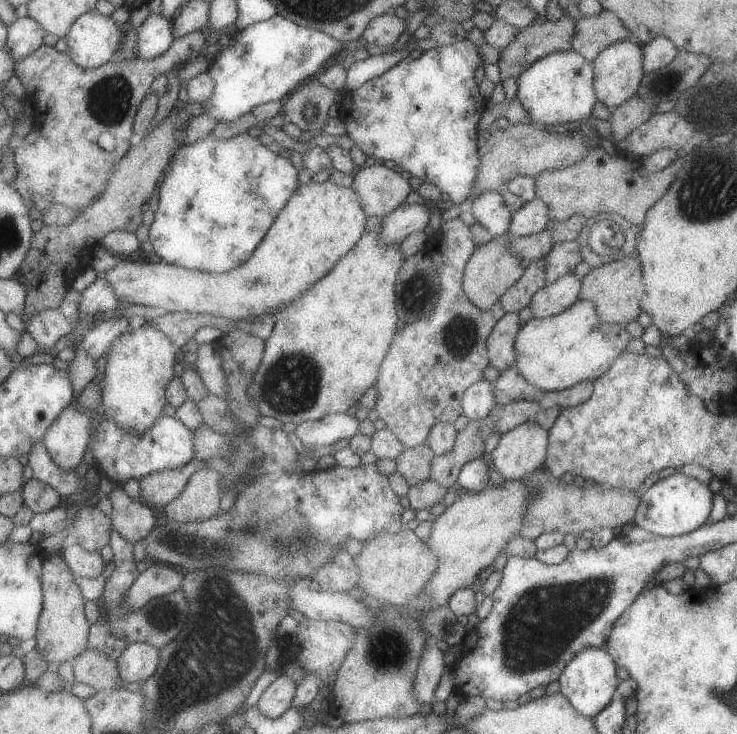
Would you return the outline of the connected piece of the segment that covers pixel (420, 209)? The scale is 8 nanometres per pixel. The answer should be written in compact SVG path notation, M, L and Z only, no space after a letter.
M401 204L385 216L382 226L382 244L400 244L406 236L424 231L432 215L433 208L426 204Z

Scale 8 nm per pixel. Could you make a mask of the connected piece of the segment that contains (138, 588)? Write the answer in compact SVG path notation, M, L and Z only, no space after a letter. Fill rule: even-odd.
M150 563L126 596L127 604L134 610L142 610L160 597L184 588L186 576L172 566Z

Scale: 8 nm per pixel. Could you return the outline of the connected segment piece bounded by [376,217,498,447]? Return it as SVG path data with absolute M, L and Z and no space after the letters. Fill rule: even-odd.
M447 218L444 220L440 234L440 248L434 250L434 242L430 244L430 258L440 274L440 290L438 302L434 310L428 316L422 316L414 320L412 324L405 324L402 330L398 330L390 346L390 352L386 354L386 362L382 364L380 382L377 384L379 397L377 412L380 418L386 422L390 432L398 436L398 440L406 447L415 447L426 444L430 430L438 423L453 424L458 416L462 415L460 400L466 392L466 388L472 384L484 381L484 371L490 366L488 358L488 338L498 324L498 319L492 311L478 308L466 296L463 288L464 271L466 263L476 250L476 242L470 236L470 226L466 225L461 218Z

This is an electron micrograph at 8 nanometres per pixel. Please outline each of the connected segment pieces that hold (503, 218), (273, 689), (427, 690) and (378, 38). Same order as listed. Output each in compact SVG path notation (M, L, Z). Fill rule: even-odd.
M484 192L473 201L472 210L476 222L480 222L493 237L501 236L509 230L512 212L502 198L501 192Z
M285 673L265 690L258 705L268 718L280 718L294 707L298 689L298 682Z
M427 646L425 654L422 654L416 678L416 694L421 704L424 702L434 703L436 700L436 688L438 688L444 672L448 668L444 662L444 653L436 646Z
M393 12L375 18L365 32L365 41L375 47L392 46L406 36L406 21Z

